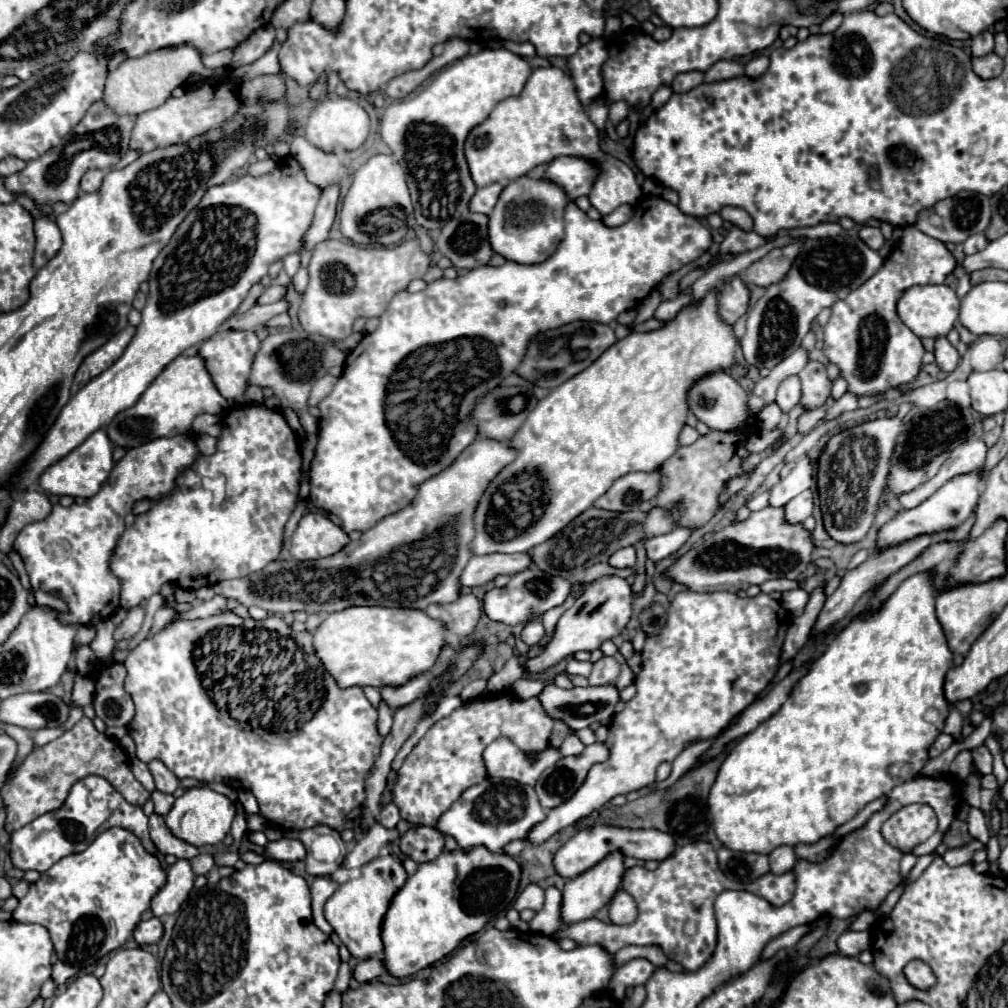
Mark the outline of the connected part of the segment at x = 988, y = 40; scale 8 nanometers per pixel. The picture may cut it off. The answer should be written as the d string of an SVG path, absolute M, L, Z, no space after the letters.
M982 31L980 35L972 37L972 55L982 57L994 49L994 35L992 31Z

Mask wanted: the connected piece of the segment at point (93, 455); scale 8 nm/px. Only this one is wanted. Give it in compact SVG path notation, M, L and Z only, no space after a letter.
M104 431L92 433L82 445L72 449L66 457L56 461L52 467L48 467L40 477L40 487L48 495L70 495L70 497L92 497L100 491L104 481L108 479L108 473L112 471L112 445L108 445L108 437L104 437Z

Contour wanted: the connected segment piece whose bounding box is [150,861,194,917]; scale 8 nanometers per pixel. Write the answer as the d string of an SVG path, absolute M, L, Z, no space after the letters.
M176 861L172 867L168 867L168 881L150 903L150 911L154 913L154 917L176 913L186 901L192 885L194 873L188 861Z

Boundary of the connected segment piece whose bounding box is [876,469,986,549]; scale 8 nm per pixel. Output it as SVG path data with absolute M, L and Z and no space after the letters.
M978 471L968 473L968 475L960 475L954 477L952 481L948 481L944 487L940 487L932 497L928 497L924 503L920 503L914 509L908 511L900 511L894 519L890 519L878 533L878 549L890 547L890 545L898 545L902 541L908 541L912 537L924 535L924 533L940 533L944 529L952 529L958 527L974 509L976 509L976 501L980 497L980 485L984 483L986 475Z

